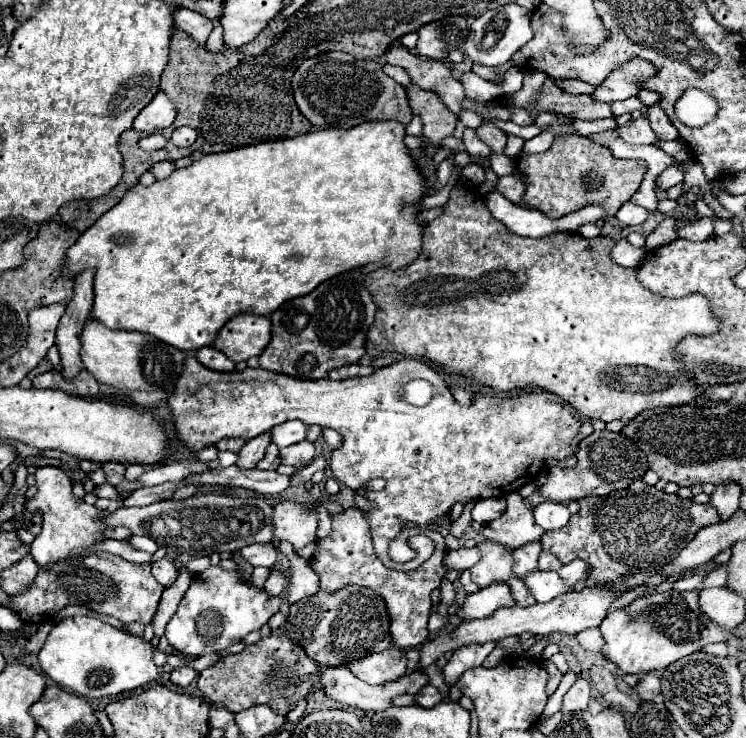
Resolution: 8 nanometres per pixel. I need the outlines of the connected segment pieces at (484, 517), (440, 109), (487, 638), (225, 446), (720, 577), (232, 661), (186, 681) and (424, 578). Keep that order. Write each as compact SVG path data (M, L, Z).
M489 498L489 500L479 500L473 508L473 520L479 524L489 524L493 522L497 516L501 516L505 512L507 504L505 498Z
M409 86L407 94L413 114L419 114L423 120L423 134L427 140L441 146L441 140L445 136L453 136L457 116L453 116L453 112L449 112L449 108L445 108L445 104L441 104L433 92Z
M583 588L581 592L567 592L557 596L557 600L551 600L547 604L533 604L529 608L521 608L521 606L511 606L511 608L499 608L493 616L485 618L485 620L473 620L473 622L463 622L459 624L455 630L441 634L439 638L427 642L421 648L421 664L419 670L433 664L441 654L453 652L465 644L471 642L497 642L501 638L507 636L519 636L523 632L531 632L537 636L549 636L551 632L561 632L561 634L577 634L581 630L587 628L597 628L601 624L601 620L607 616L607 610L611 606L611 602L619 596L619 592L607 592L605 588Z
M225 438L225 440L219 440L219 442L217 442L217 448L219 448L219 450L239 452L245 442L247 442L247 440L241 440L241 438Z
M723 564L723 566L719 566L717 570L709 572L709 574L703 578L703 582L695 588L695 592L701 592L701 590L713 588L713 586L725 586L725 578L727 578L727 566Z
M277 628L267 638L247 646L243 652L225 656L211 668L205 668L199 674L197 684L207 700L225 704L225 708L233 714L241 712L243 708L267 704L273 708L273 712L285 716L301 698L307 698L313 692L317 674L317 662L311 660L299 644L293 644L283 628Z
M187 666L177 668L177 670L171 672L171 682L179 688L187 688L195 678L197 678L197 672L193 668L187 668Z
M347 508L339 514L331 514L331 520L333 520L331 532L325 538L317 540L317 550L313 552L313 558L311 558L311 568L319 576L321 590L337 592L347 584L371 588L385 600L385 606L387 606L387 612L391 618L393 644L403 650L421 646L429 636L427 620L429 620L431 606L433 606L431 592L435 588L439 588L443 574L445 574L445 568L441 564L441 560L445 556L443 536L435 528L427 528L425 534L435 542L433 556L427 562L423 562L417 570L389 572L389 568L385 568L381 564L381 560L375 556L375 550L371 544L371 530L359 508Z

